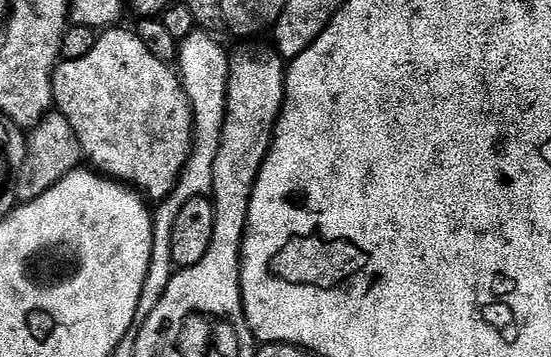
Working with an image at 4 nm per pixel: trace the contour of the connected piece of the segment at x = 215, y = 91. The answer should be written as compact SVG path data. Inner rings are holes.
M193 32L178 46L178 77L184 86L192 109L192 151L180 173L180 179L168 198L155 207L152 216L154 244L150 252L150 268L142 284L142 296L138 300L141 315L146 315L156 307L158 300L166 292L174 273L170 256L170 239L174 237L174 216L190 200L207 198L214 184L214 156L218 156L218 144L222 140L222 124L226 116L228 99L228 60L229 51L223 50L208 32Z

